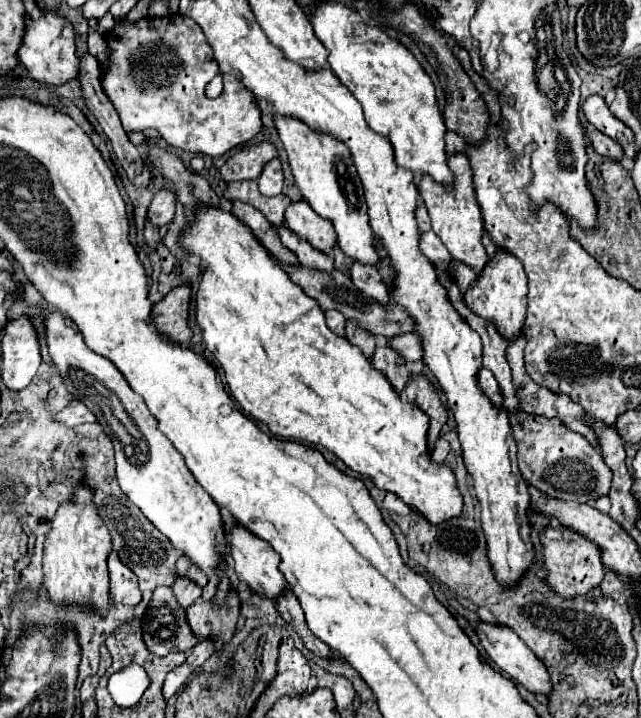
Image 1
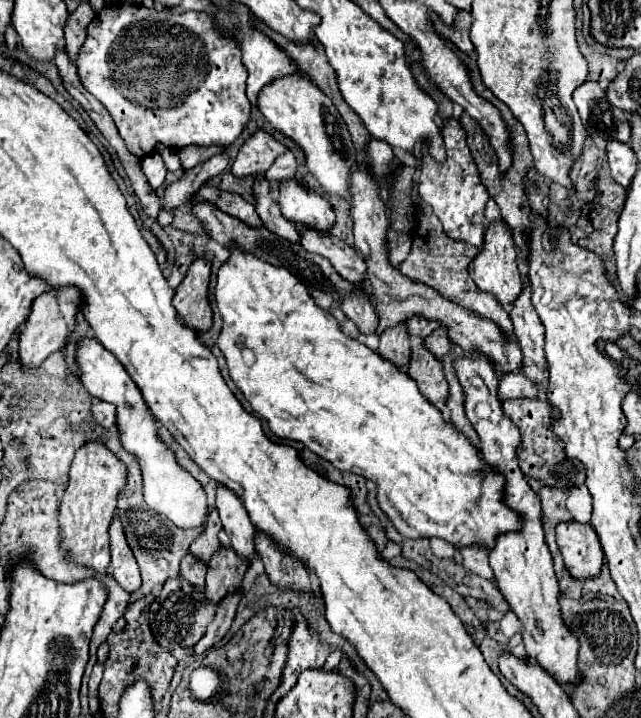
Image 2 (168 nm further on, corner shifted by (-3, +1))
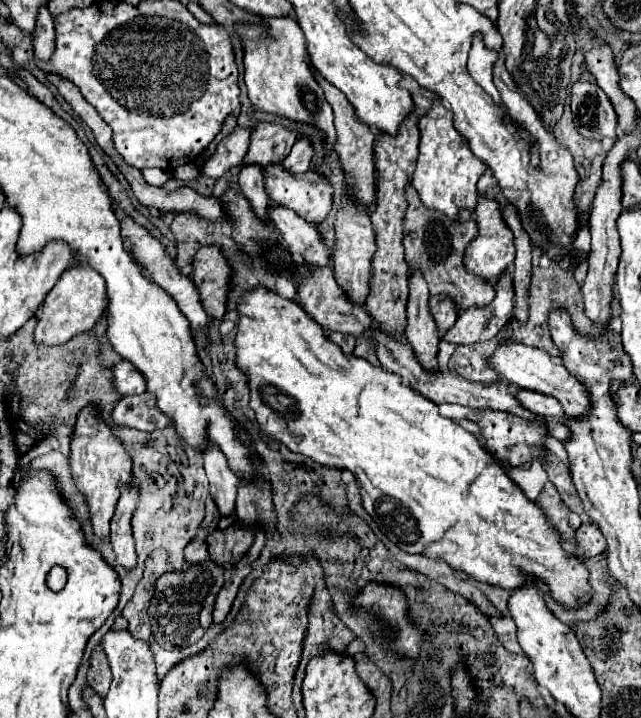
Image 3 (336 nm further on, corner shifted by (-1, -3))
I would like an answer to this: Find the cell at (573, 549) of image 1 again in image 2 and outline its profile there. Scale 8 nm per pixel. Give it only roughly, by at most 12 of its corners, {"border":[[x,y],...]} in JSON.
{"border":[[560,523],[556,539],[566,569],[600,573],[604,551],[590,523]]}

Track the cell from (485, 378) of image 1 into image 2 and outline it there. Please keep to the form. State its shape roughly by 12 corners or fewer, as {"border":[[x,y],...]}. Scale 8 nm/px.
{"border":[[522,373],[500,377],[500,399],[540,397],[542,387]]}

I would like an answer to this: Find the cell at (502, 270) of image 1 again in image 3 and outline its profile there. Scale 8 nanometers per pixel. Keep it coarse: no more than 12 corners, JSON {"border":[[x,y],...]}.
{"border":[[478,199],[464,267],[494,283],[514,263],[498,203]]}

